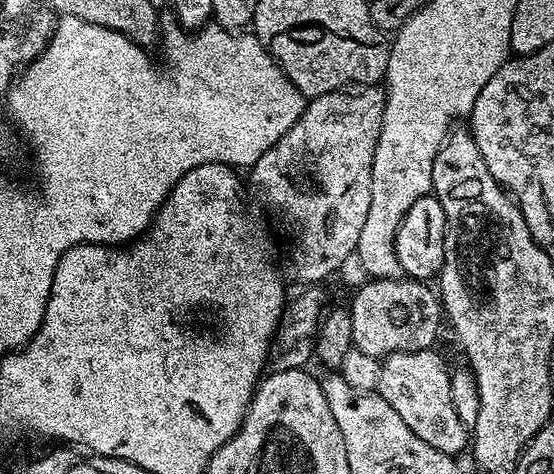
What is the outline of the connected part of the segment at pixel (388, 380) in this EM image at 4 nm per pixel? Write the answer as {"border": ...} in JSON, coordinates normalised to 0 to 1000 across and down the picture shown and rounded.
{"border":[[[791,738],[765,743],[717,743],[695,753],[686,768],[686,797],[681,829],[729,882],[736,907],[751,916],[773,941],[794,949],[801,958],[825,964],[827,954],[843,951],[850,935],[850,914],[830,890],[823,873],[823,857],[816,857],[816,814],[812,812],[814,778],[805,776]]]}

